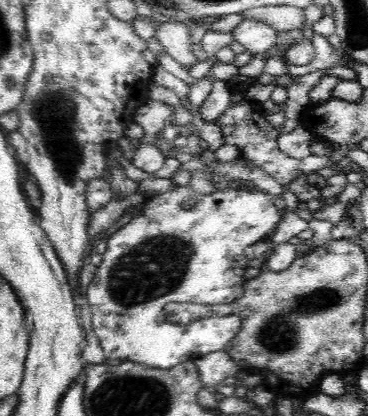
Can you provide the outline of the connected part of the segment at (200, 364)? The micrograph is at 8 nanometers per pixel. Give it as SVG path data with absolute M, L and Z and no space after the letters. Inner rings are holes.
M224 350L209 352L194 360L202 388L208 389L221 384L225 378L236 376L240 366Z

